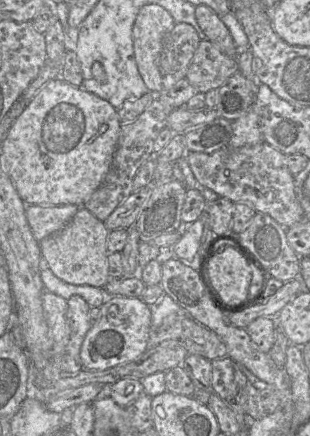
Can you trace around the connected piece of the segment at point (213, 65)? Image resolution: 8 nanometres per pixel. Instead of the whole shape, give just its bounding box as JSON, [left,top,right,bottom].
[186,39,239,93]

